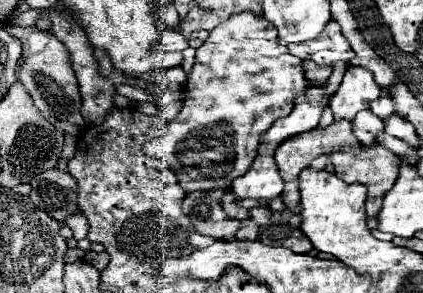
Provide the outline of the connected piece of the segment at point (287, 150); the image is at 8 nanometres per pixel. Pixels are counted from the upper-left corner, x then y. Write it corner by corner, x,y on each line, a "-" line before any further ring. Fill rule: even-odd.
338,120
334,124
330,124
328,128
316,128
316,130
310,130
310,132
304,132
304,134
298,134
294,136
292,140
284,140
278,150
276,150
276,164
280,168
280,174
284,178
284,192
282,192
282,200
286,204
288,210
296,208
300,204
300,192
298,192
298,176
304,168
310,166
310,162
322,154
332,154
332,152
350,152
350,154
358,154
362,152
362,146
358,144
358,140
354,140
354,136
350,134
350,122
346,120

